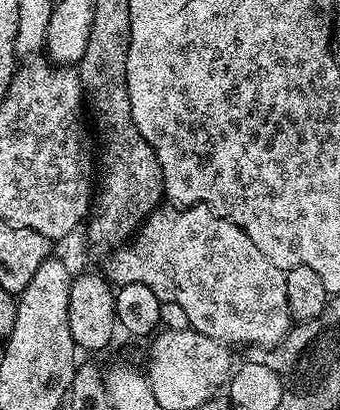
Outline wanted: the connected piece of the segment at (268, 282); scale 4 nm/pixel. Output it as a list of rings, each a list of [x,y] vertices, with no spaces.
[[[207,205],[157,208],[146,216],[146,221],[138,228],[137,233],[134,234],[132,243],[123,244],[121,247],[115,248],[111,253],[114,254],[107,259],[106,269],[104,268],[104,276],[107,281],[115,286],[127,285],[128,283],[144,283],[144,287],[148,287],[152,291],[152,295],[156,295],[159,301],[177,303],[184,310],[184,315],[188,315],[190,328],[195,329],[200,335],[208,335],[208,339],[216,339],[221,345],[227,347],[235,347],[234,345],[273,347],[278,345],[293,328],[294,320],[288,307],[285,270],[276,267],[272,263],[272,259],[268,259],[268,255],[264,255],[264,251],[260,251],[260,247],[256,247],[256,243],[252,243],[252,239],[248,239],[248,235],[241,227],[229,221],[227,217],[221,217],[219,213],[214,212]]]

